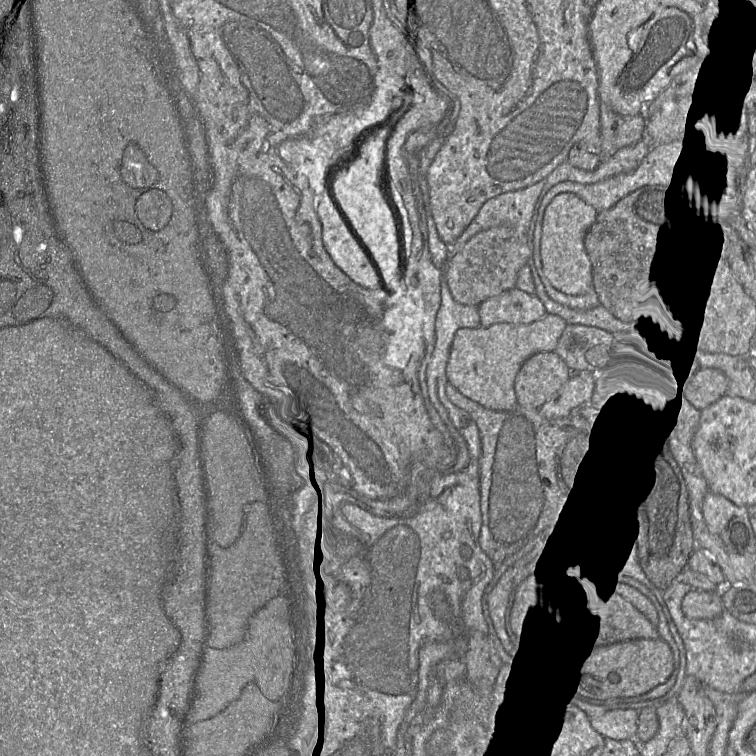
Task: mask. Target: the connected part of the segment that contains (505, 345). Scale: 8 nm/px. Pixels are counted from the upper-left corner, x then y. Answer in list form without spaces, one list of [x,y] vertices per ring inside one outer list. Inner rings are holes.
[[[546,314],[527,325],[496,324],[460,329],[454,337],[446,368],[448,382],[462,395],[484,408],[513,411],[518,407],[514,383],[521,366],[536,353],[555,352],[566,326],[563,318]]]

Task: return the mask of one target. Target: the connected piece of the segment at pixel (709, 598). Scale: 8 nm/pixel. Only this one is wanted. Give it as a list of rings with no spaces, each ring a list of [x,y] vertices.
[[[689,591],[682,601],[682,611],[690,619],[713,619],[724,611],[721,591]]]

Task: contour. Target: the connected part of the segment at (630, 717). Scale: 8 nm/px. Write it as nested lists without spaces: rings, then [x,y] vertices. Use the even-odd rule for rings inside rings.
[[[614,709],[598,717],[595,729],[605,738],[637,741],[639,710]]]

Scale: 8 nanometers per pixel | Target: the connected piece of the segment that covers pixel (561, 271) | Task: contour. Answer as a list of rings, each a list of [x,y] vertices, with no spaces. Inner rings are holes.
[[[573,193],[557,195],[544,212],[541,259],[550,284],[567,295],[580,295],[593,288],[592,268],[584,247],[584,237],[598,212]]]

